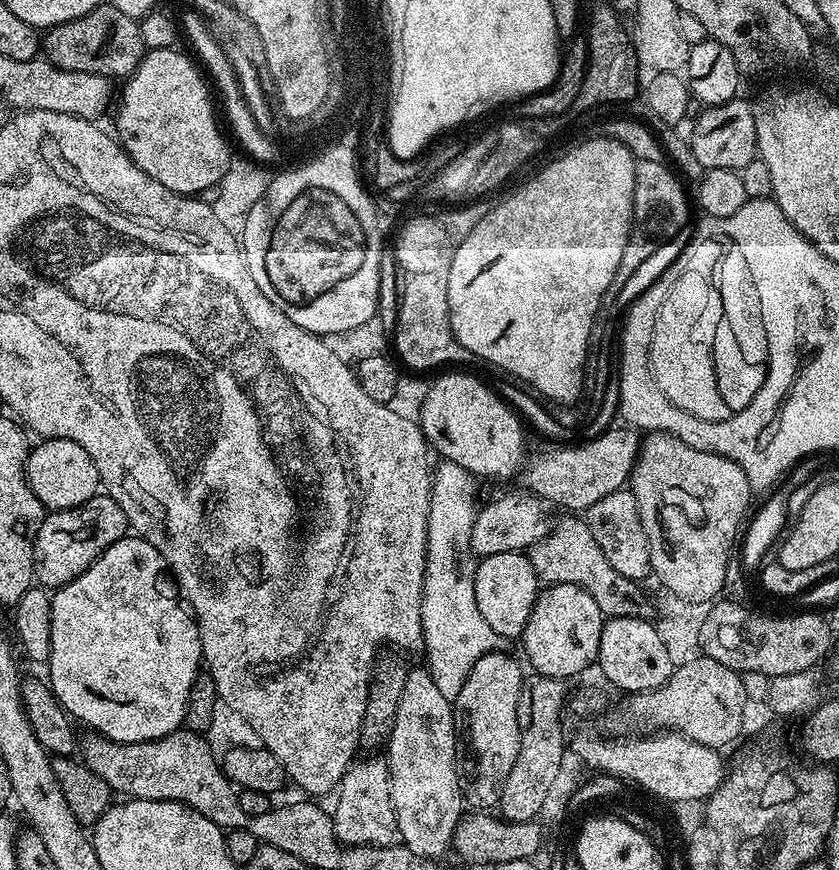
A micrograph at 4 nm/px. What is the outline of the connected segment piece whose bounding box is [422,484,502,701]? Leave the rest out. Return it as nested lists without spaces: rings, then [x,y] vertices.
[[[472,484],[450,485],[448,488],[448,504],[439,504],[439,499],[436,498],[428,503],[428,549],[426,550],[426,570],[424,571],[424,589],[422,590],[422,628],[424,630],[424,647],[422,652],[423,655],[428,655],[426,667],[430,675],[433,676],[434,683],[438,686],[439,693],[444,694],[450,701],[455,700],[458,690],[462,690],[462,682],[466,682],[466,678],[470,674],[474,662],[478,662],[478,658],[482,658],[486,654],[497,651],[502,644],[500,636],[494,634],[494,630],[490,630],[490,625],[486,623],[486,618],[482,618],[481,612],[478,611],[478,601],[474,599],[474,574],[476,573],[478,557],[471,550],[471,531],[474,528],[477,511],[476,488]]]

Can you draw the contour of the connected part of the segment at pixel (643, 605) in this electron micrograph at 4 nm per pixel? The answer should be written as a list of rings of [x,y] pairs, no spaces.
[[[572,514],[565,517],[565,520],[556,520],[551,525],[551,531],[527,549],[528,561],[534,566],[536,577],[541,585],[573,584],[586,590],[586,594],[590,594],[590,598],[598,602],[598,610],[606,618],[647,617],[648,600],[640,589],[643,587],[637,581],[618,574],[618,570],[610,566],[606,554],[602,554],[598,542],[594,542],[594,534],[590,534],[587,523],[583,519]]]

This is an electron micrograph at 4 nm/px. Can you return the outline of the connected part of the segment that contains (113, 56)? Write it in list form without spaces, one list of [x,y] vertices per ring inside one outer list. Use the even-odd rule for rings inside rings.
[[[101,2],[90,14],[62,22],[47,29],[42,36],[42,56],[62,71],[80,71],[82,74],[109,78],[127,78],[140,65],[145,54],[140,25],[135,19],[125,18],[110,2]]]

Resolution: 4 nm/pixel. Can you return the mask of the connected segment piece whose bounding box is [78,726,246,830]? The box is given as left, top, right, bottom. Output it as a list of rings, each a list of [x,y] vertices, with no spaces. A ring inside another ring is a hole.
[[[181,726],[175,732],[166,734],[157,740],[150,742],[114,742],[105,736],[88,734],[88,737],[81,739],[78,744],[78,752],[82,757],[84,765],[102,782],[106,782],[112,788],[113,793],[124,798],[135,798],[137,800],[173,800],[192,808],[202,818],[210,818],[219,828],[230,829],[241,827],[246,817],[240,805],[240,792],[237,785],[225,775],[221,761],[218,756],[212,753],[212,748],[207,744],[205,737],[198,732],[189,732],[187,727]]]

